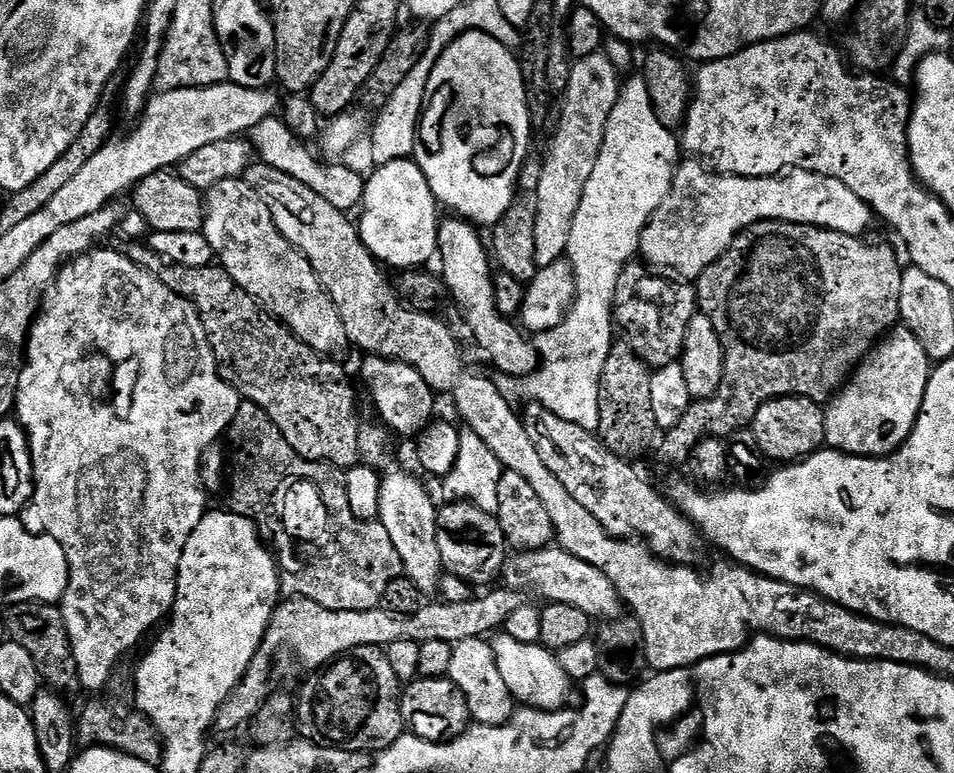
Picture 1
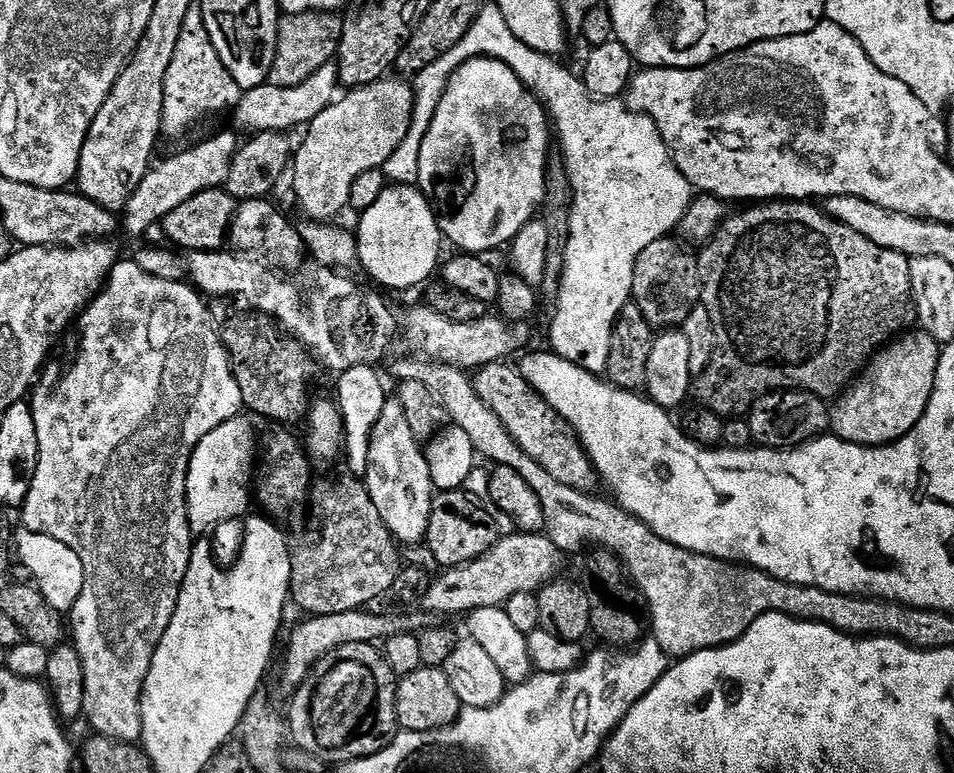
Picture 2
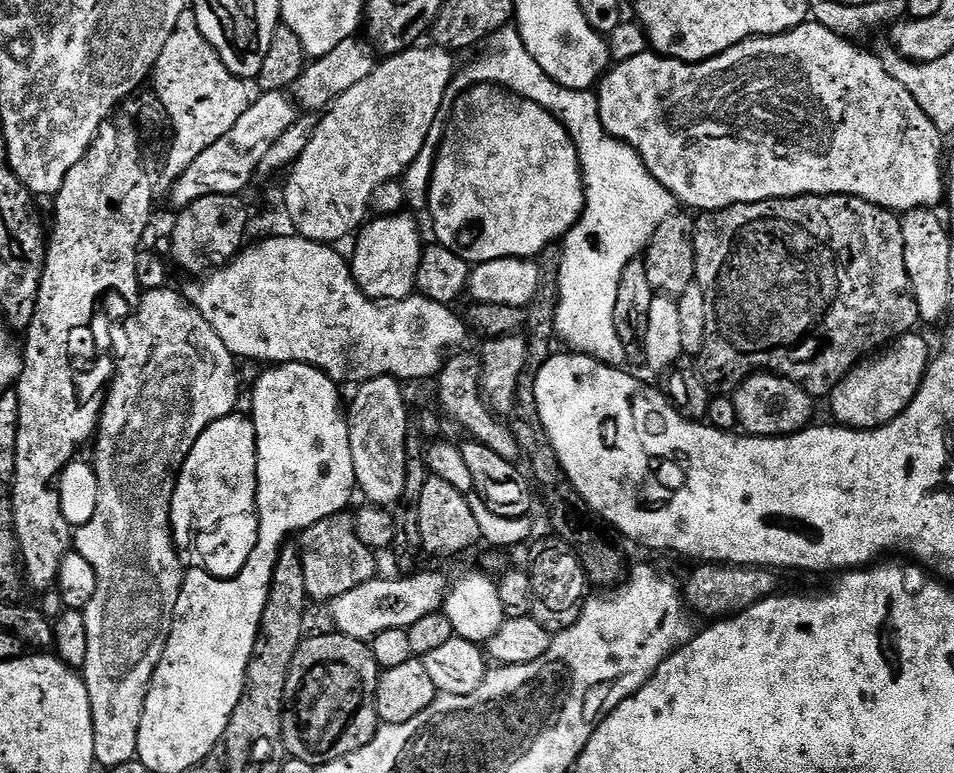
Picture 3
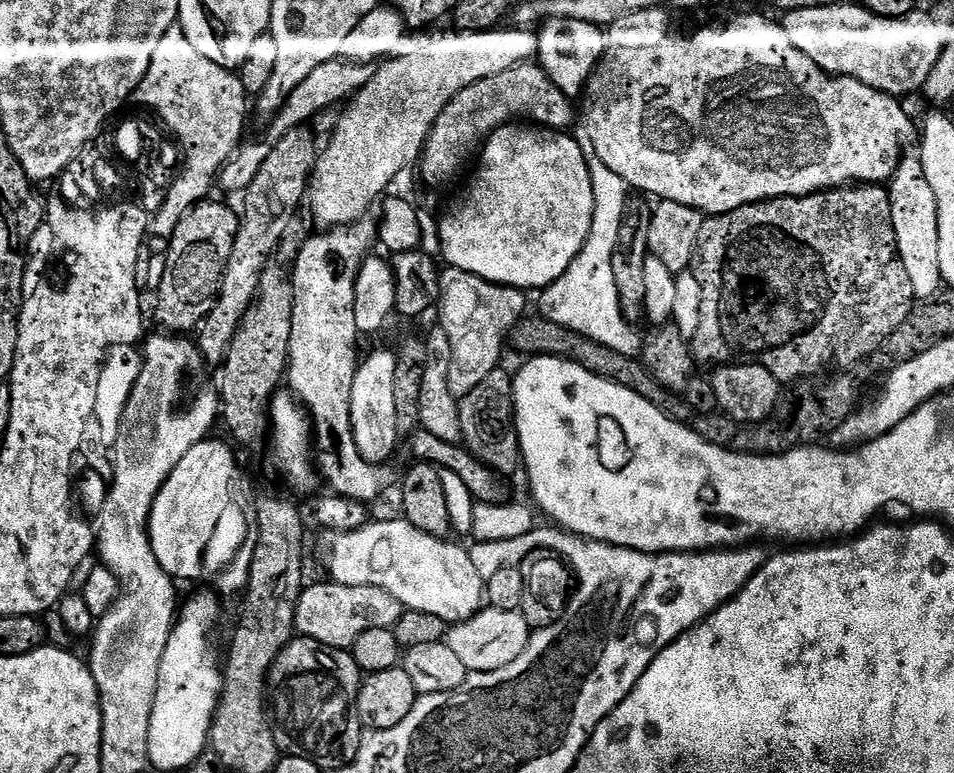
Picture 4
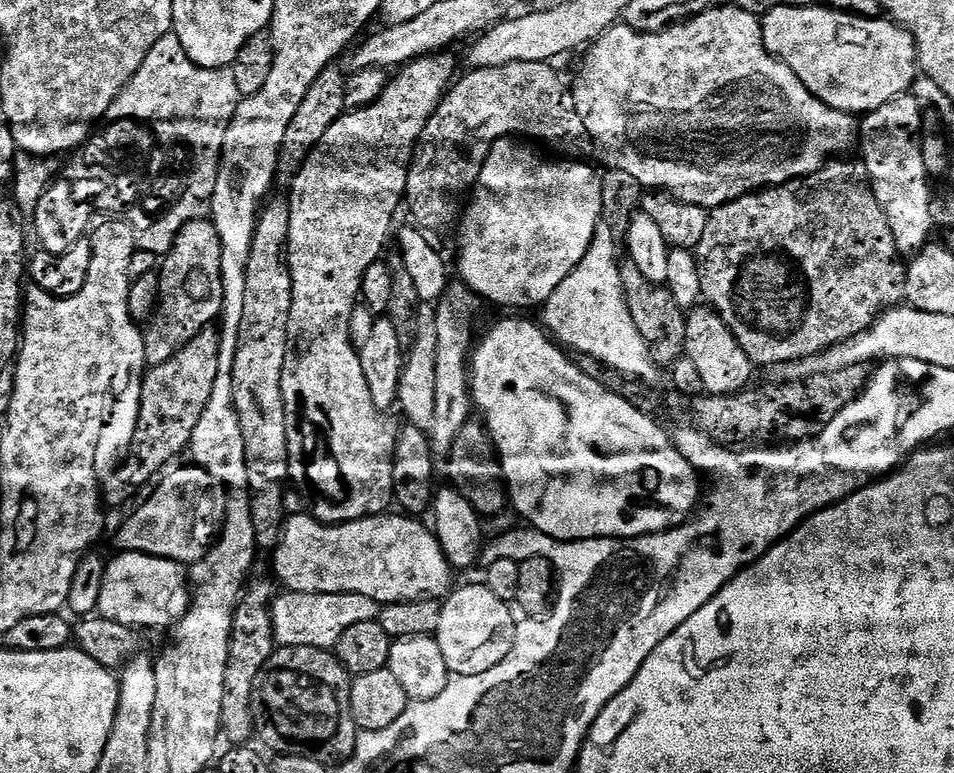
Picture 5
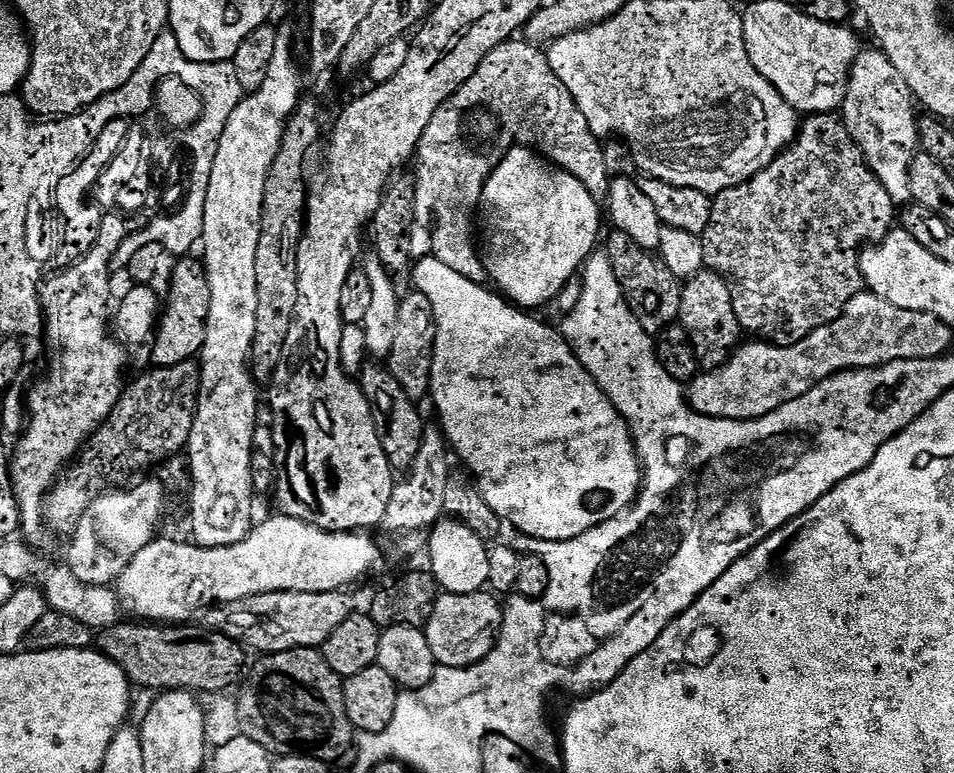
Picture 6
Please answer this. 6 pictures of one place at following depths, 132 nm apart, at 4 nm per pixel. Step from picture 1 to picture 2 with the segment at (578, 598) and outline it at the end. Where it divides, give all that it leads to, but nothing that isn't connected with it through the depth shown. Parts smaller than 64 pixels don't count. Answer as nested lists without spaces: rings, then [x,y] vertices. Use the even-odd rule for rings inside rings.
[[[519,530],[511,534],[513,536],[501,535],[495,546],[486,550],[486,554],[457,568],[441,571],[441,576],[436,581],[432,580],[423,590],[423,611],[428,614],[437,612],[440,616],[463,617],[479,608],[498,608],[514,594],[537,593],[549,580],[555,580],[561,575],[560,567],[566,560],[565,553],[554,546],[547,534]]]

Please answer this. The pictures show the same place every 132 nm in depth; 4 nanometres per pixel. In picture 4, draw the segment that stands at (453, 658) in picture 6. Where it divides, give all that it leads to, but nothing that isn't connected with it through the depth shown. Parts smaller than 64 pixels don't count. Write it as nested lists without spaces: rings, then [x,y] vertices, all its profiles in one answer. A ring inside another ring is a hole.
[[[484,606],[470,619],[451,625],[446,632],[446,642],[450,650],[458,654],[469,673],[493,672],[502,670],[502,666],[510,666],[510,662],[514,662],[514,658],[518,658],[518,654],[526,650],[529,635],[530,629],[523,612]]]

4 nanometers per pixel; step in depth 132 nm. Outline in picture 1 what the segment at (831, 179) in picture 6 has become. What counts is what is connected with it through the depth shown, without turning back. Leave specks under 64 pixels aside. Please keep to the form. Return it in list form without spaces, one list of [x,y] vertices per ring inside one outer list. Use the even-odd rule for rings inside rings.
[[[763,220],[737,234],[732,247],[726,250],[726,254],[722,254],[722,258],[715,260],[699,276],[694,284],[698,308],[701,313],[708,315],[713,320],[718,338],[721,339],[721,344],[724,347],[724,373],[717,392],[705,400],[693,399],[682,418],[679,419],[678,424],[668,430],[663,439],[659,441],[660,456],[666,463],[687,465],[692,459],[692,451],[694,446],[698,446],[698,442],[713,438],[730,438],[735,432],[751,429],[753,418],[756,417],[758,410],[766,402],[777,400],[783,396],[809,396],[814,401],[827,402],[848,383],[856,367],[876,347],[881,337],[901,323],[900,303],[902,302],[902,274],[904,273],[902,263],[900,264],[894,249],[887,248],[884,244],[875,248],[874,245],[867,244],[866,241],[867,239],[858,236],[847,236],[841,232],[810,226],[809,224]]]

